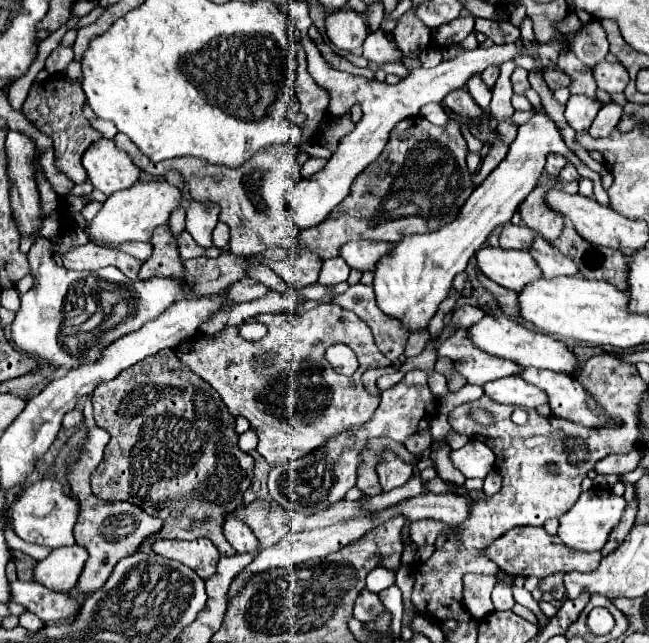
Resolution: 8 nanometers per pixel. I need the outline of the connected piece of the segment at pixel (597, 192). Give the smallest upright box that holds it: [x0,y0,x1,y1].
[372,109,611,330]

